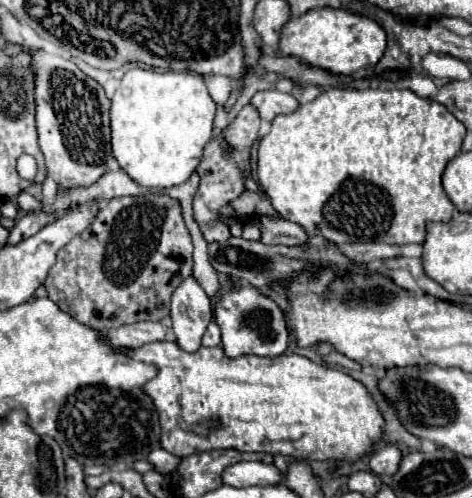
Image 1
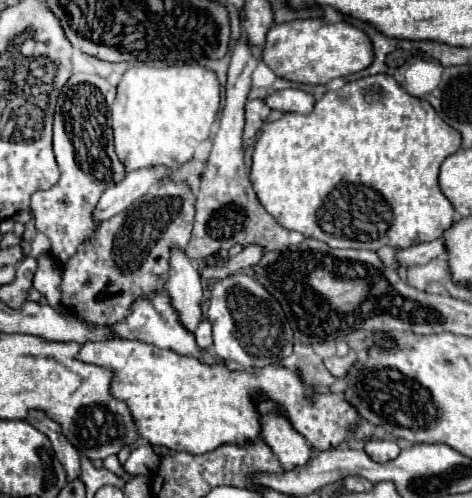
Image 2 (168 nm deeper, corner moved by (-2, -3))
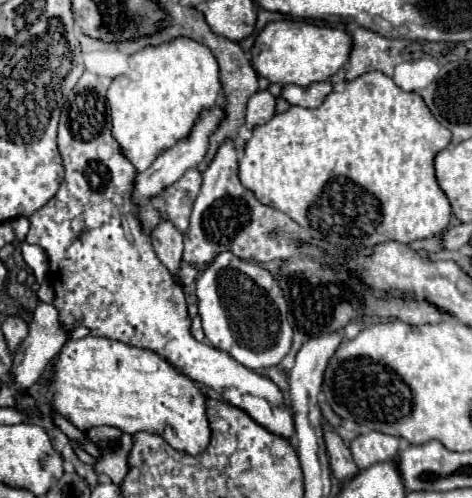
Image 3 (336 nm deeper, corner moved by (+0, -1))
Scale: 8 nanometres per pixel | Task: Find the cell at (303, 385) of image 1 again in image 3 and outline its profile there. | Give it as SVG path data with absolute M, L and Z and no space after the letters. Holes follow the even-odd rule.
M94 335L84 339L70 337L46 383L52 391L52 411L68 417L84 433L92 427L110 425L130 435L138 431L156 433L174 449L190 455L200 455L208 447L210 425L206 419L206 397L190 377L176 373L168 361L148 349L136 349Z

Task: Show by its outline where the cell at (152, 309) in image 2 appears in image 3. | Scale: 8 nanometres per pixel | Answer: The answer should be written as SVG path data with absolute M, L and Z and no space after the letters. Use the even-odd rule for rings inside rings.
M86 71L72 89L68 101L64 103L58 125L58 149L64 159L66 177L58 193L30 217L30 231L26 235L26 243L40 245L48 255L48 281L54 287L54 305L56 309L60 309L64 325L72 325L72 329L78 325L86 325L96 337L116 339L126 345L158 353L182 375L208 387L230 405L244 409L256 423L260 423L268 431L290 439L294 435L294 419L282 391L270 379L228 357L228 353L218 351L208 343L200 343L190 335L190 317L186 311L182 287L176 285L172 273L154 255L150 235L144 231L138 219L138 201L134 201L132 197L138 171L122 155L118 141L112 137L110 111L106 121L106 91L110 81L112 79L108 77Z

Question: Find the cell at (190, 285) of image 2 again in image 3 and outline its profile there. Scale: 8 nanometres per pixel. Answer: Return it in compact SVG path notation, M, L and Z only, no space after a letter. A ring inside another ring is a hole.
M160 219L160 223L150 231L150 237L158 259L168 267L172 275L176 275L180 269L180 257L184 249L182 233L168 219Z

